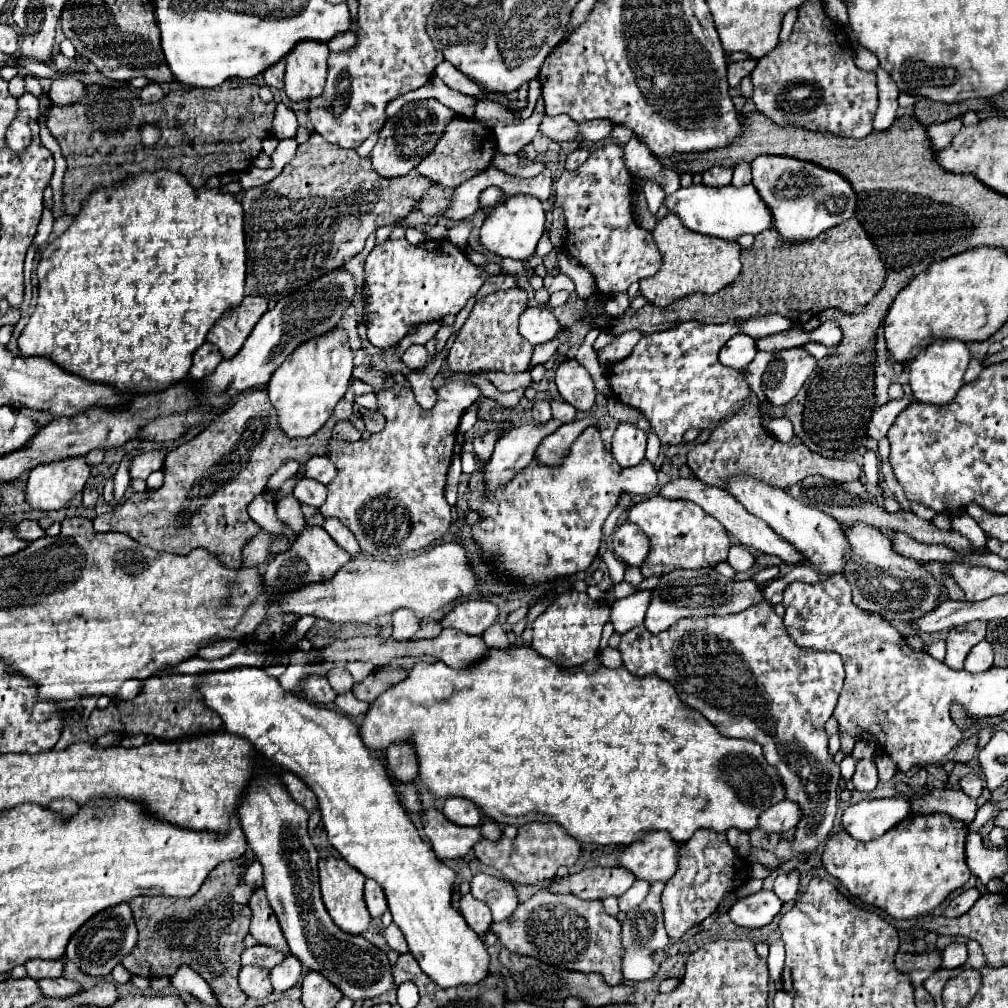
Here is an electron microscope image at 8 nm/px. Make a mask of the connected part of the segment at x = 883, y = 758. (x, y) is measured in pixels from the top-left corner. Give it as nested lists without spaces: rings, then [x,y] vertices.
[[[880,754],[880,756],[876,758],[876,764],[878,764],[880,782],[892,780],[892,776],[896,774],[896,764],[894,764],[894,760],[892,760],[888,754]]]

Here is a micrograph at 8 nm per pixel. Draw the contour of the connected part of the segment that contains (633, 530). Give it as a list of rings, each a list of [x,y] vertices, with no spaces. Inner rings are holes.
[[[628,520],[614,530],[612,544],[614,544],[614,554],[624,564],[640,566],[644,562],[644,556],[648,556],[648,538],[644,536],[644,532],[640,532],[640,526]]]

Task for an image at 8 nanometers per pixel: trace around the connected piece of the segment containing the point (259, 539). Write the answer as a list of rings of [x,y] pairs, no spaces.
[[[262,530],[250,544],[246,544],[242,552],[242,558],[244,558],[242,568],[260,568],[262,564],[266,564],[266,560],[270,558],[270,552],[268,552],[270,540],[272,540],[272,534]]]

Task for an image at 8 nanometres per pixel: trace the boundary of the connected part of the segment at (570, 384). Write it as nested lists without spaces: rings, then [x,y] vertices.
[[[566,358],[556,368],[554,380],[562,400],[572,404],[576,410],[590,410],[594,406],[594,398],[596,398],[594,382],[578,360]]]

